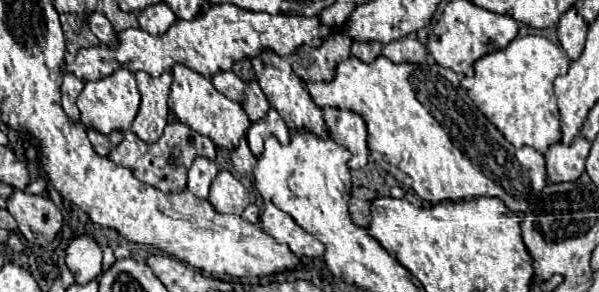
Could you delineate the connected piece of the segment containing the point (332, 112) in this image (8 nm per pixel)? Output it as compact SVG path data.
M323 108L323 120L331 136L351 152L349 168L367 166L369 148L367 148L367 128L359 114L339 108Z

